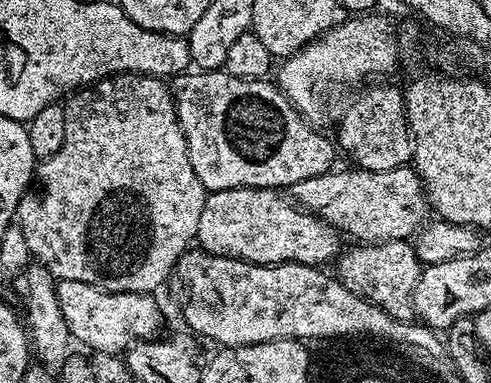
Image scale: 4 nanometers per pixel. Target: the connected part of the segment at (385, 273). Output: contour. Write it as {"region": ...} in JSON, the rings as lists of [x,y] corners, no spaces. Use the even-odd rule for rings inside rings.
{"region":[[[381,240],[375,244],[357,243],[356,248],[341,251],[338,256],[338,279],[354,294],[377,304],[396,320],[413,319],[412,295],[419,280],[422,265],[416,257],[416,249],[406,240]]]}

